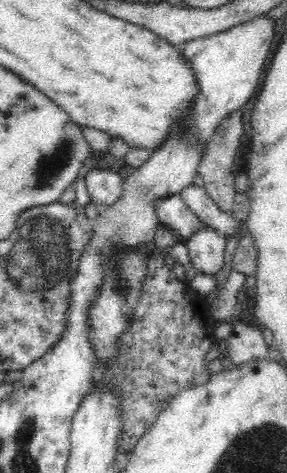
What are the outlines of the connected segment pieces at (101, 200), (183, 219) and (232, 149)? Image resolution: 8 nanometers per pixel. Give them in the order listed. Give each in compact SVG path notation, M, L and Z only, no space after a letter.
M92 166L85 176L85 185L91 202L99 209L114 204L123 193L124 178L108 169Z
M178 193L158 201L155 204L155 211L160 224L170 227L180 240L190 238L191 234L204 226L199 216L184 204Z
M241 107L238 108L236 112L228 114L228 118L226 118L224 122L220 122L220 126L216 128L216 132L214 132L212 139L209 141L198 168L196 168L197 174L203 178L203 186L211 196L211 199L216 203L216 206L218 206L220 210L223 210L228 214L233 214L232 206L234 206L234 197L236 194L236 184L234 183L236 171L234 170L235 165L233 162L236 151L241 144L241 136L244 133L242 125Z

